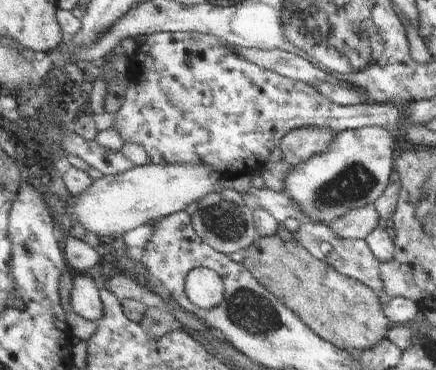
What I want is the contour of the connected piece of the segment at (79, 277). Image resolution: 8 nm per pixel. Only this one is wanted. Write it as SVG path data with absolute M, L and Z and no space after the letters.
M73 272L70 291L70 304L77 315L92 322L103 317L103 300L97 287L97 278L93 273Z

